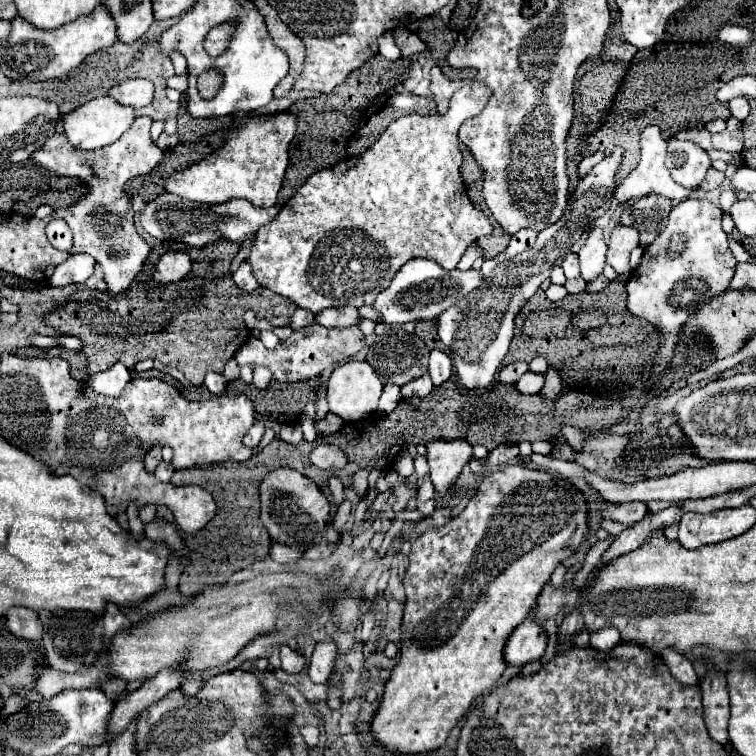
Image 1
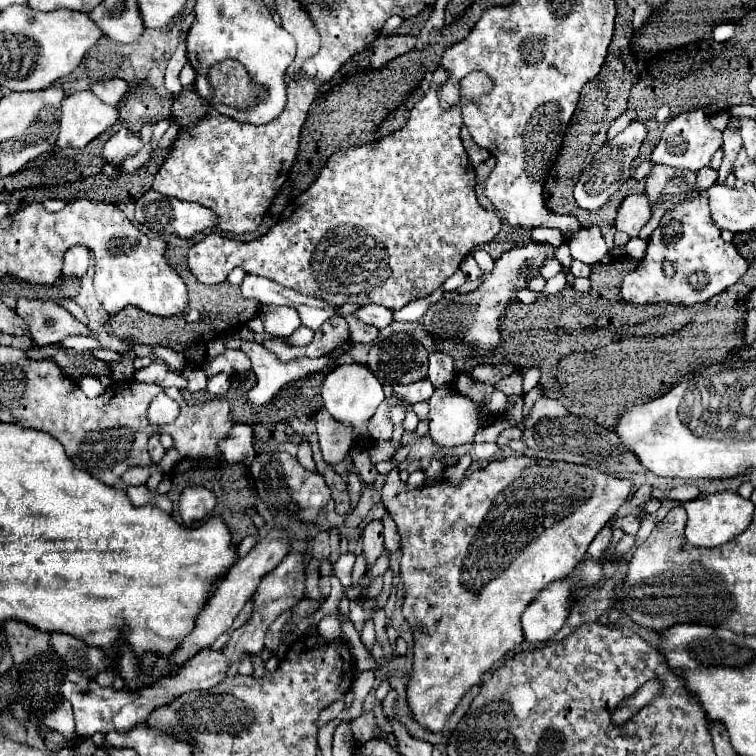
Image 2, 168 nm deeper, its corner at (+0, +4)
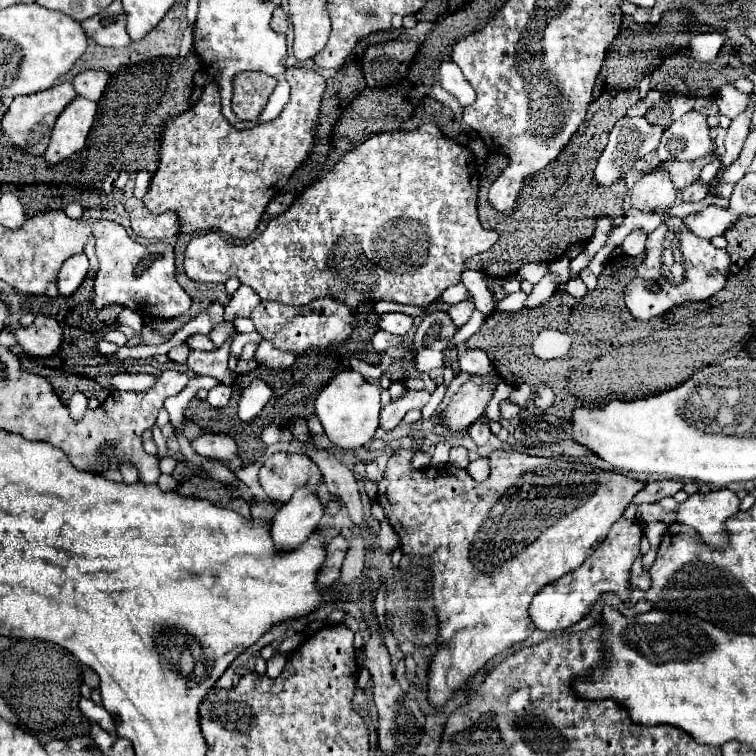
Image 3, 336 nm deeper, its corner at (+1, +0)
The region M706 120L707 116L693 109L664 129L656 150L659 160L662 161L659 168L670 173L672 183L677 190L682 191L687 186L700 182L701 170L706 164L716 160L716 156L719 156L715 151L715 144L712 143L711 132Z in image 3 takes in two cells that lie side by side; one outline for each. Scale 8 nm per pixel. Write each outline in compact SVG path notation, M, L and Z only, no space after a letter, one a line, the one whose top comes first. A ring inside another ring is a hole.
M693 109L665 127L656 150L659 160L692 161L715 151L706 120L707 116Z
M716 151L708 153L707 157L703 157L692 161L667 161L662 162L659 168L667 170L670 173L672 183L677 190L684 190L687 186L695 184L699 181L701 170L706 164L716 160L719 156Z

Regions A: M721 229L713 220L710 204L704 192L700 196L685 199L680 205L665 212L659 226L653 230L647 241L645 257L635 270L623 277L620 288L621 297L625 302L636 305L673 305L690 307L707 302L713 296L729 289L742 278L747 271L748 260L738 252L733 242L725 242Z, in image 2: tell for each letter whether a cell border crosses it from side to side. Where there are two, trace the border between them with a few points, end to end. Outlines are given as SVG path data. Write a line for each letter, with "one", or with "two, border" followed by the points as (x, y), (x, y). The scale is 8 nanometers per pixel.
A: one

